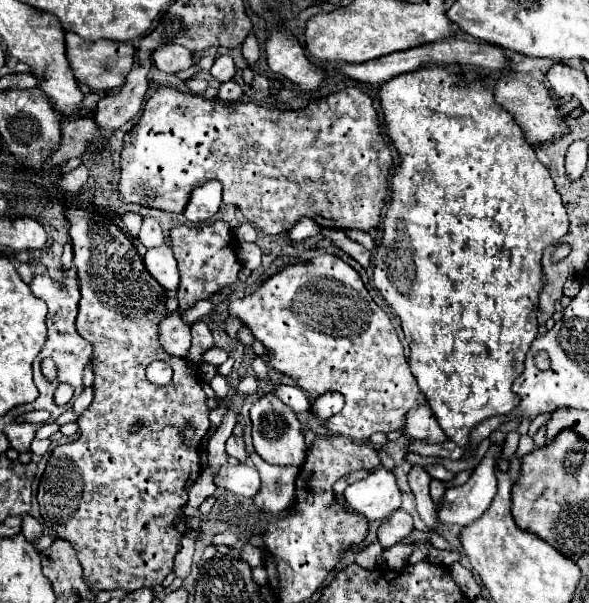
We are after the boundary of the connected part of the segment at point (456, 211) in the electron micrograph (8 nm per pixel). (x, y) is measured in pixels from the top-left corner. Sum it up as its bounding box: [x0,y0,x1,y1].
[373,65,569,459]

